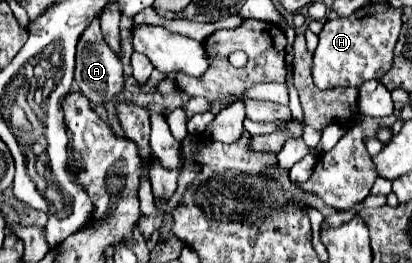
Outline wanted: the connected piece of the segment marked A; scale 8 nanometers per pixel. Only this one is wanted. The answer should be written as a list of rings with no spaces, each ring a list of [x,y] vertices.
[[[96,16],[88,28],[82,32],[78,40],[78,52],[76,52],[76,84],[80,86],[82,94],[92,104],[112,102],[116,94],[122,90],[122,62],[118,54],[106,44],[102,32],[100,32],[100,18]]]

